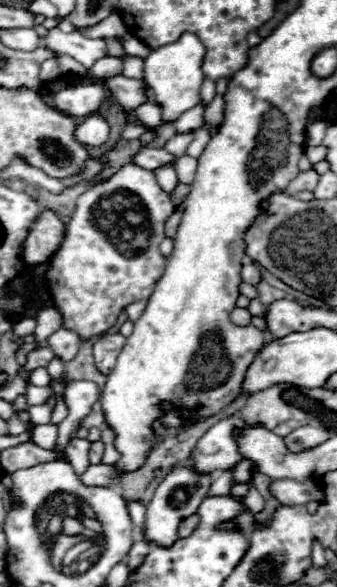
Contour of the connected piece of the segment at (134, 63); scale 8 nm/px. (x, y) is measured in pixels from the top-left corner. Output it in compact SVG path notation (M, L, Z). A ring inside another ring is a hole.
M124 55L122 63L124 63L124 75L126 75L126 59L128 59L128 77L136 77L142 79L144 75L144 63L140 57L132 57L132 55Z

